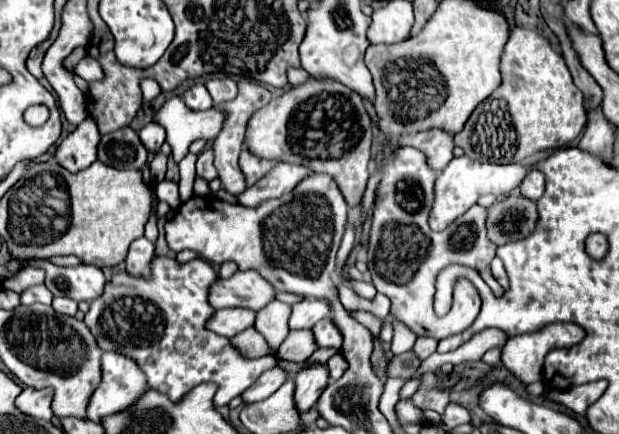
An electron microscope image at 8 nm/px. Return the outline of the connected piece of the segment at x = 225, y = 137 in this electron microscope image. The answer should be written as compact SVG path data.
M243 80L239 82L239 96L235 100L231 100L231 104L221 104L219 108L227 112L227 124L223 124L223 132L219 132L219 136L215 138L215 144L213 144L213 150L215 150L215 164L217 164L217 172L219 172L219 178L221 178L221 184L227 192L239 196L247 190L247 184L245 184L245 176L239 168L239 154L243 150L243 142L245 142L245 132L247 132L247 122L249 118L259 110L263 108L265 104L269 104L271 100L271 92L253 82L253 80Z

